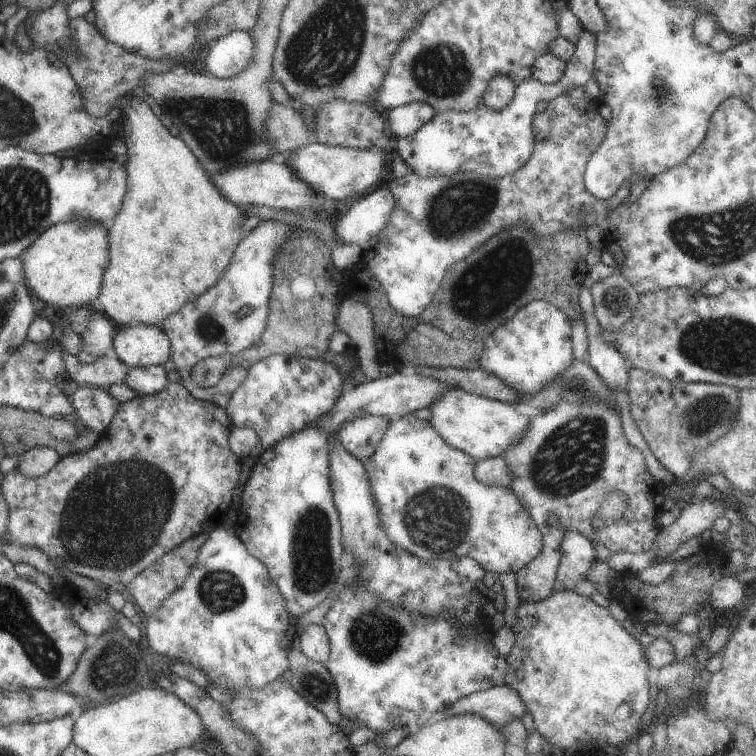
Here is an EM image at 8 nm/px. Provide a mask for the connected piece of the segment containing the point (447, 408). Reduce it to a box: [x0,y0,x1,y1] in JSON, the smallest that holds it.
[427,388,529,461]

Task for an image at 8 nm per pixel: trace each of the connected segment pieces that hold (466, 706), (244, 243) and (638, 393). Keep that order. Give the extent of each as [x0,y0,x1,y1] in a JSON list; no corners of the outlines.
[[426,684,525,729],[156,220,295,408],[626,369,738,484]]

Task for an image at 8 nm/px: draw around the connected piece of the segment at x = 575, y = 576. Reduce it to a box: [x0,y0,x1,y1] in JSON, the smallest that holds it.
[553,530,595,590]

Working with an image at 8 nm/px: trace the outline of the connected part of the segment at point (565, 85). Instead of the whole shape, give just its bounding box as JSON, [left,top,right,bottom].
[397,29,595,178]

